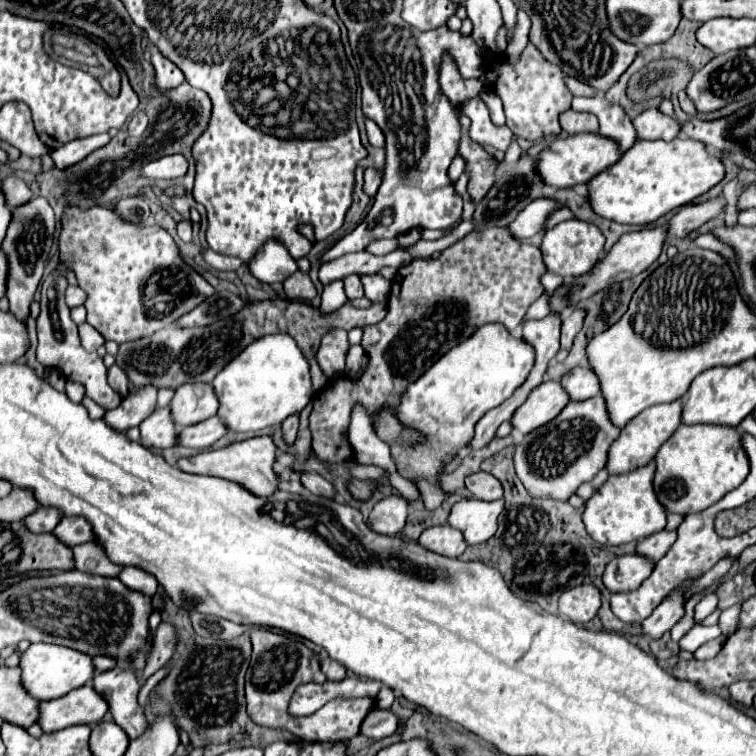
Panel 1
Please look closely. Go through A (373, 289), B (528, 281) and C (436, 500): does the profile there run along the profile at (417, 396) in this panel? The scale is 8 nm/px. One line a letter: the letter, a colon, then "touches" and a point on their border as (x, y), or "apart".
A: apart
B: touches (446, 352)
C: touches (420, 479)

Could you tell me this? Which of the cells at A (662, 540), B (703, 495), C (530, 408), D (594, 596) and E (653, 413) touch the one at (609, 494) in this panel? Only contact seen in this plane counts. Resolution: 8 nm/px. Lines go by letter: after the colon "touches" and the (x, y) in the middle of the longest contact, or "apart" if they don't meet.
A: touches (650, 534)
B: touches (655, 491)
C: apart
D: apart
E: touches (633, 469)

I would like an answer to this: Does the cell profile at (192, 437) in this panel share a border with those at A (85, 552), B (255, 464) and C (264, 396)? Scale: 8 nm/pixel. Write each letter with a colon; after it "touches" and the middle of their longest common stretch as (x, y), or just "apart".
A: apart
B: touches (202, 449)
C: touches (223, 421)

